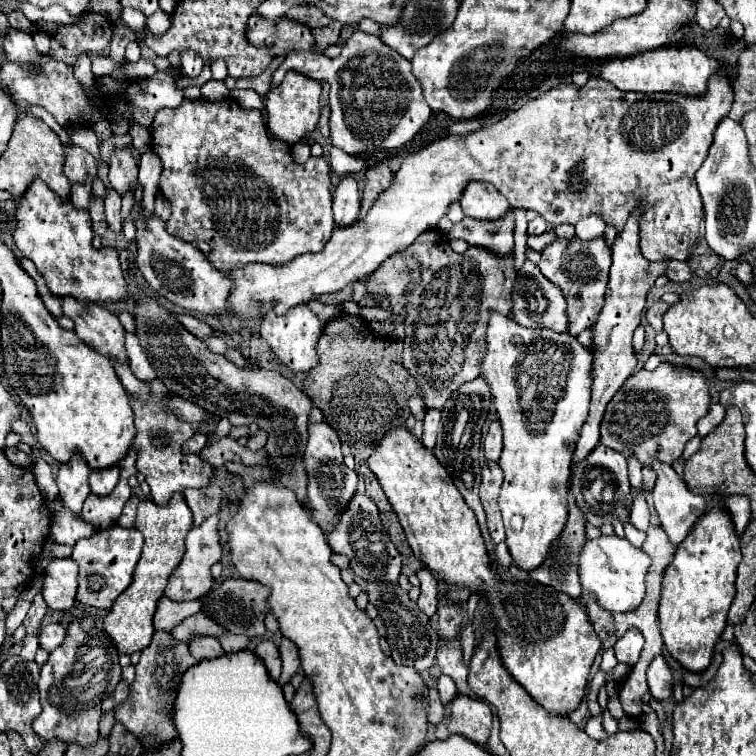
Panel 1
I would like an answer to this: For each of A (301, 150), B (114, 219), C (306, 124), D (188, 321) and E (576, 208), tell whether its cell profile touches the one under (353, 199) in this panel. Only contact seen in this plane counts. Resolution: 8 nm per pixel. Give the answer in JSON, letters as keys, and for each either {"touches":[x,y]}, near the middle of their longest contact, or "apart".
{"A":"apart","B":"apart","C":"apart","D":"apart","E":{"touches":[348,224]}}

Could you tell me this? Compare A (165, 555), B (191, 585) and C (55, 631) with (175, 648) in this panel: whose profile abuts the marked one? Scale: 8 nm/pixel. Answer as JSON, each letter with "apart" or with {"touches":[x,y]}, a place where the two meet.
{"A":{"touches":[150,641]},"B":"apart","C":"apart"}

